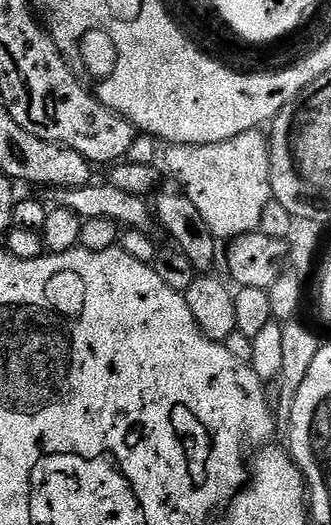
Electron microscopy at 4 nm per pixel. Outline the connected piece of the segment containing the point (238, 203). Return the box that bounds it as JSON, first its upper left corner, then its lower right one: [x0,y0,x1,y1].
[161,129,273,240]

